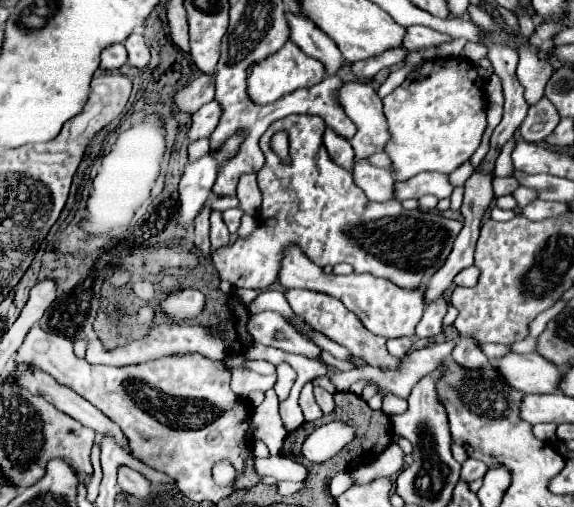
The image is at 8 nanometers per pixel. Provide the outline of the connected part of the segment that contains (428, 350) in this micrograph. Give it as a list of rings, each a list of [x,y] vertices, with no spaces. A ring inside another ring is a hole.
[[[442,342],[442,344],[434,344],[434,346],[426,346],[426,348],[420,348],[420,350],[412,350],[408,352],[404,358],[400,358],[400,364],[398,368],[390,370],[390,368],[374,368],[374,366],[366,366],[362,370],[350,370],[350,372],[340,372],[340,374],[334,374],[330,376],[332,384],[338,388],[338,390],[348,390],[352,382],[360,382],[360,380],[370,380],[374,382],[376,386],[388,390],[390,394],[398,396],[398,398],[408,398],[410,396],[410,390],[412,386],[428,372],[432,372],[436,366],[440,366],[442,362],[446,362],[450,356],[452,356],[452,350],[456,348],[456,342]]]

